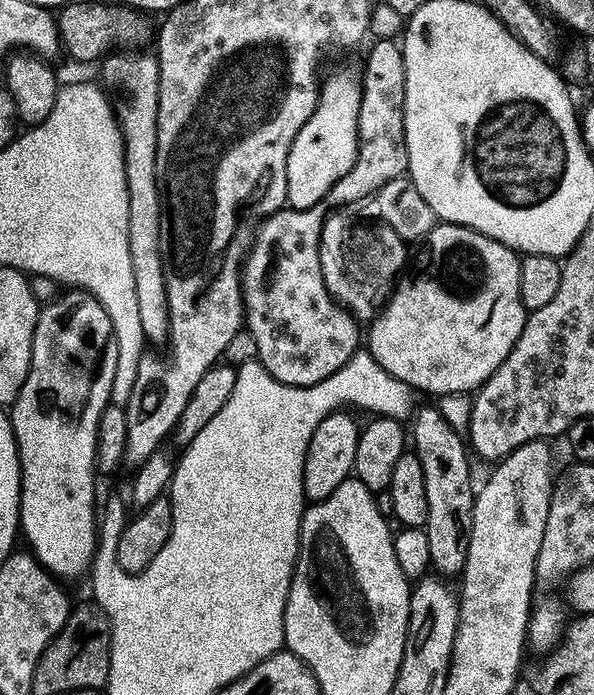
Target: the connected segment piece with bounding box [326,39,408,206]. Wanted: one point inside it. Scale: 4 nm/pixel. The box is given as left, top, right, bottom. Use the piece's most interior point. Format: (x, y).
(382, 156)

